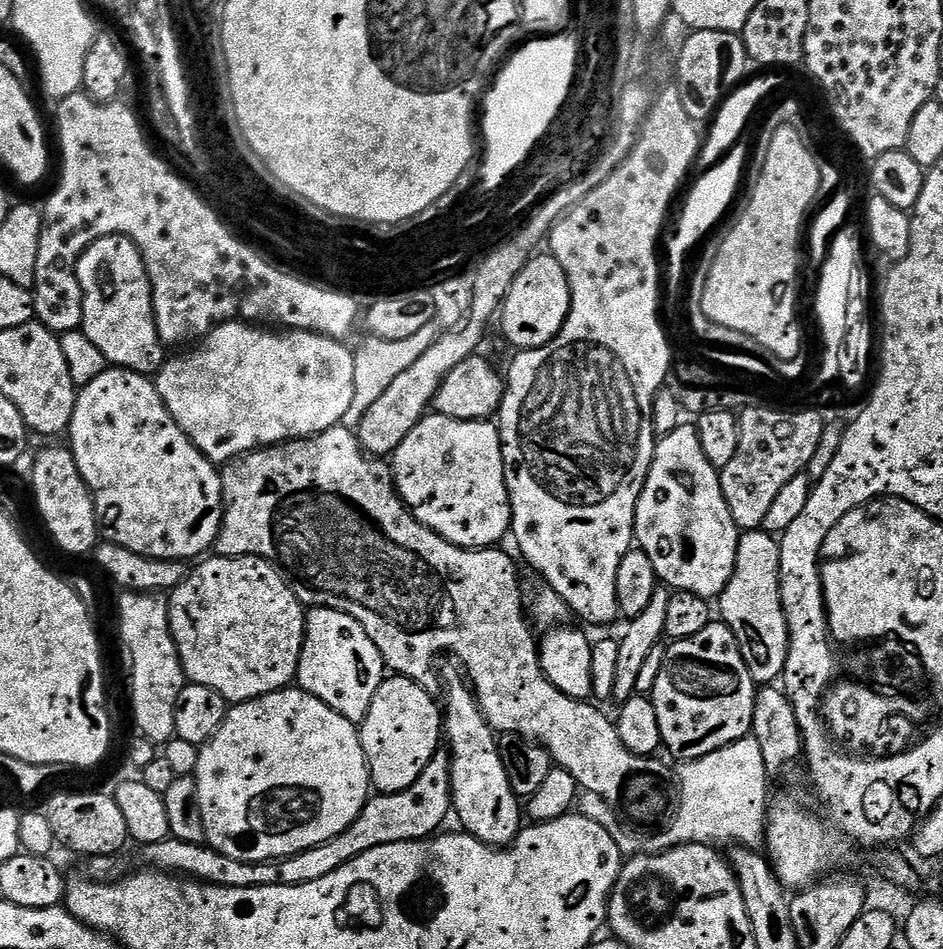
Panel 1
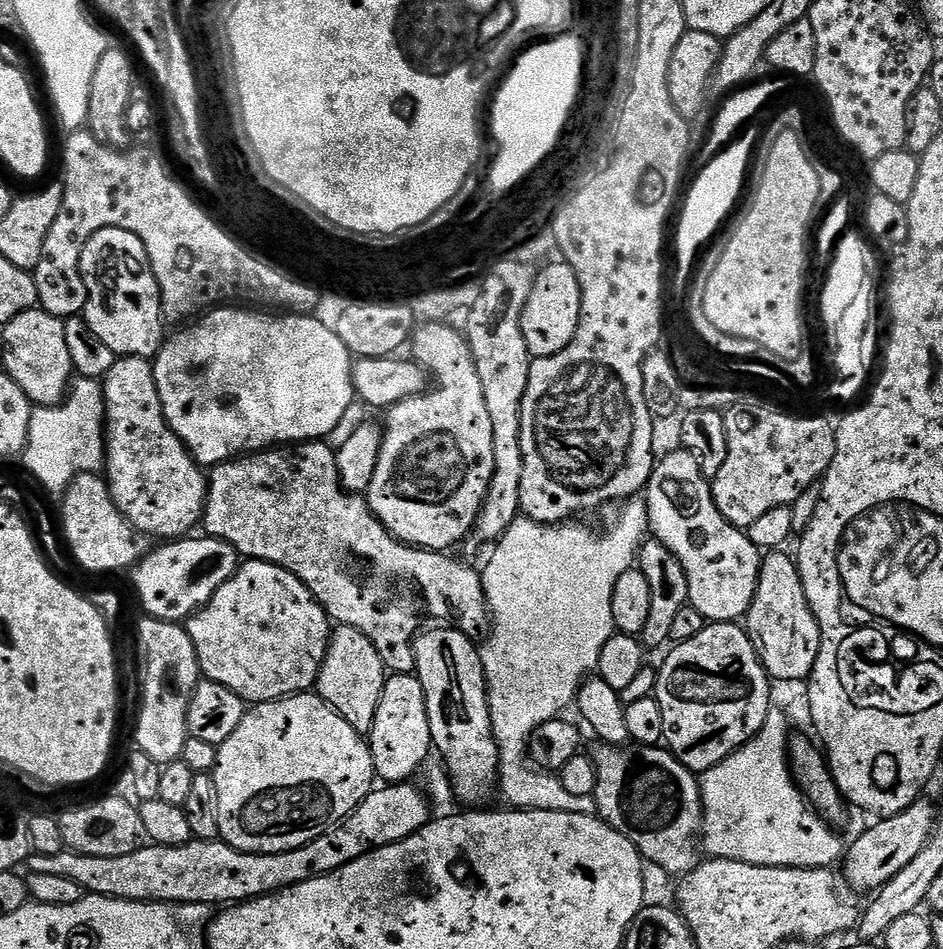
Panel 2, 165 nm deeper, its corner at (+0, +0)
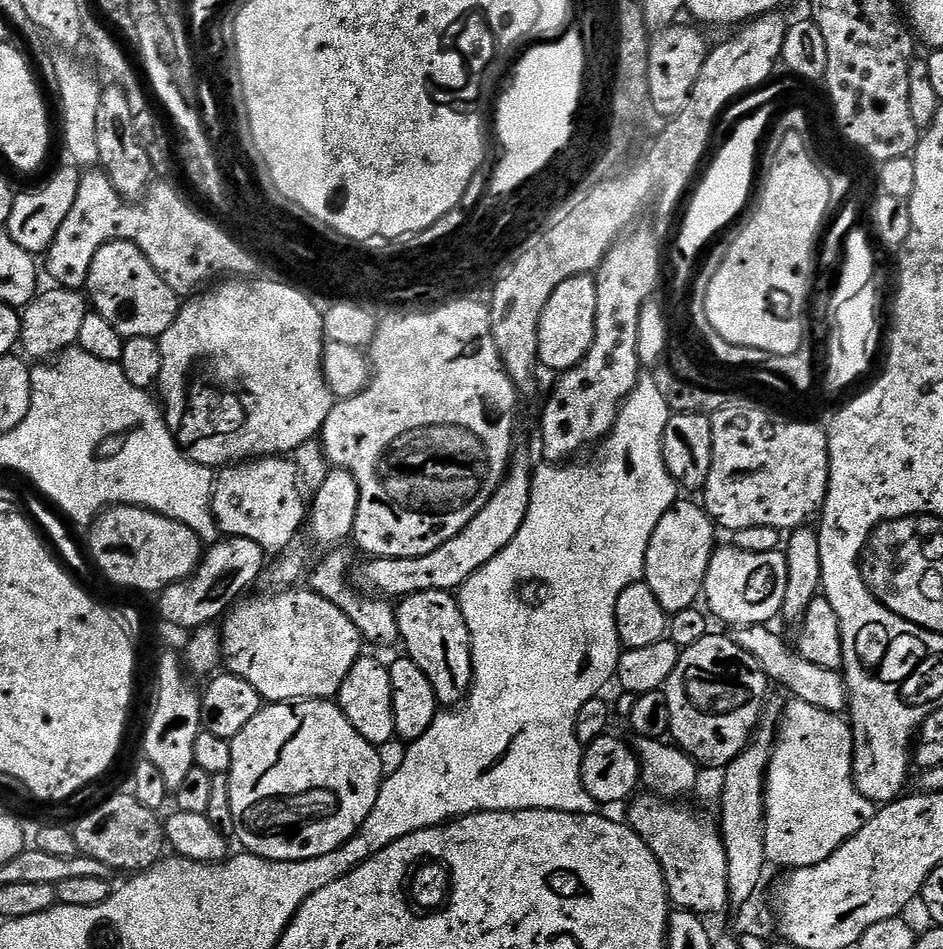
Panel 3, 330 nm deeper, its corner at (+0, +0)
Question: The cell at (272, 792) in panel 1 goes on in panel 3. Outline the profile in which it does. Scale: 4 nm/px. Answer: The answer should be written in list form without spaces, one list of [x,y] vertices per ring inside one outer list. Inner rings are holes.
[[[302,700],[296,703],[282,704],[265,703],[246,727],[230,742],[232,746],[232,765],[228,771],[228,789],[230,790],[230,814],[232,815],[232,832],[240,839],[245,853],[261,856],[267,860],[309,860],[322,854],[330,854],[334,849],[341,848],[358,829],[366,822],[370,810],[374,810],[374,802],[378,802],[380,786],[384,783],[386,767],[380,761],[381,749],[371,744],[346,718],[339,703],[332,700]]]

